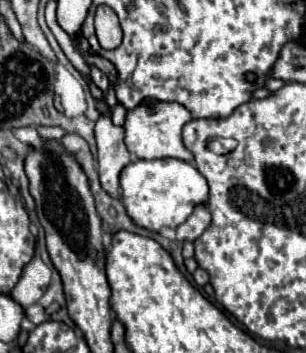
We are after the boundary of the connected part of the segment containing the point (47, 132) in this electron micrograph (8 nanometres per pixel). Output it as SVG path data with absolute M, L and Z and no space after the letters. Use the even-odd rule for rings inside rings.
M42 125L36 127L36 131L42 139L62 139L62 135L66 133L62 127L42 127Z

